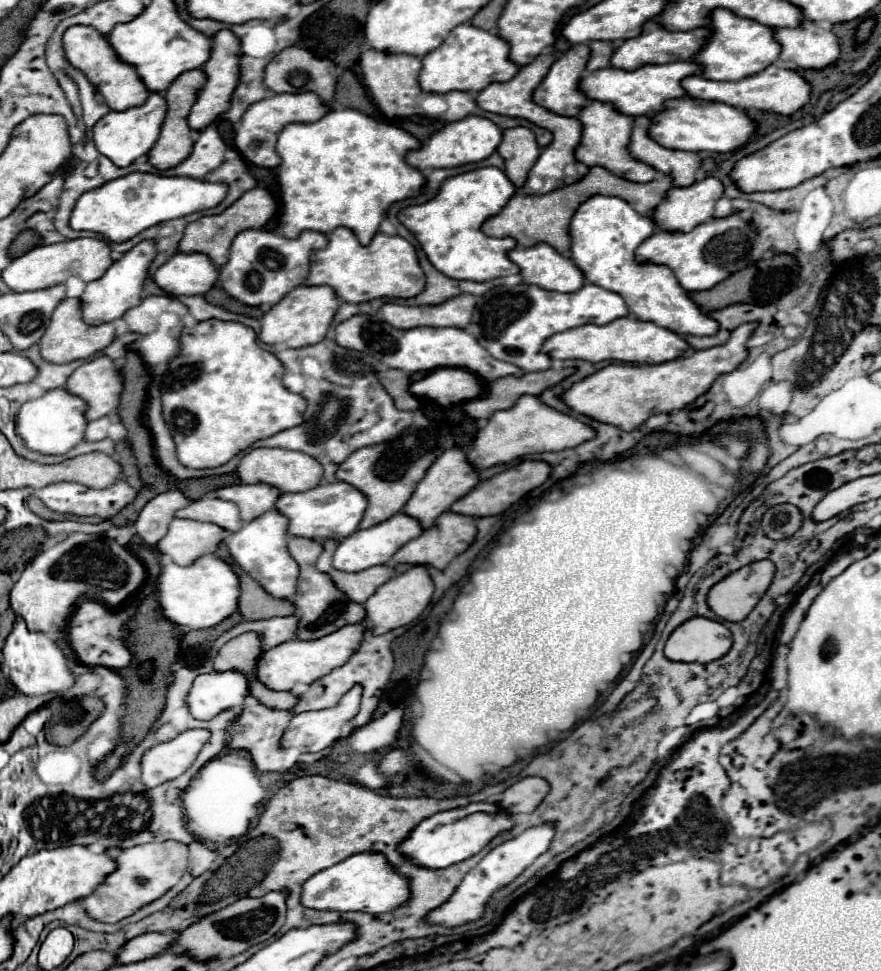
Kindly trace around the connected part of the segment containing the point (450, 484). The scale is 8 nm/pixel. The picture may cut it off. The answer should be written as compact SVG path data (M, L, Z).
M450 448L434 460L434 464L424 474L424 478L416 484L410 500L402 508L402 514L416 518L420 526L428 530L428 526L432 526L432 522L436 522L436 518L442 512L446 512L448 506L452 506L452 502L456 502L456 498L468 494L468 490L472 490L476 482L478 482L478 474L476 470L472 470L472 466L468 466L468 462L464 462L464 452L460 448Z

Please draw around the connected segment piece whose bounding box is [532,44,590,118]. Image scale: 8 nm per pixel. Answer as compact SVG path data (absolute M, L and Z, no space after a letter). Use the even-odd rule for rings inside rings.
M586 44L570 46L568 52L564 52L552 66L550 72L544 76L540 86L534 90L532 100L558 114L558 116L570 116L576 118L580 110L586 106L584 94L576 90L580 84L580 78L584 74L586 62L590 56L590 48Z

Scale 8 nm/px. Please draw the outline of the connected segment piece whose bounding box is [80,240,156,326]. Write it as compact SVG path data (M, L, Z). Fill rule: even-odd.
M140 242L136 244L132 250L124 252L124 256L120 260L116 260L104 276L100 276L98 280L92 280L86 284L84 294L80 296L80 304L82 304L82 318L88 326L98 326L98 324L106 324L112 322L116 318L120 318L120 314L124 314L124 310L130 310L132 306L136 306L136 302L140 302L140 292L144 286L144 280L148 276L148 266L156 256L156 246L154 242Z

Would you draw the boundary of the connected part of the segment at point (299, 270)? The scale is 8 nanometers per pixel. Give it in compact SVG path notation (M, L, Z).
M244 230L240 232L230 248L230 260L220 268L218 282L228 296L248 306L274 306L288 294L288 290L304 284L310 266L310 254L322 250L328 244L326 234L302 232L298 238L290 240L270 230Z

